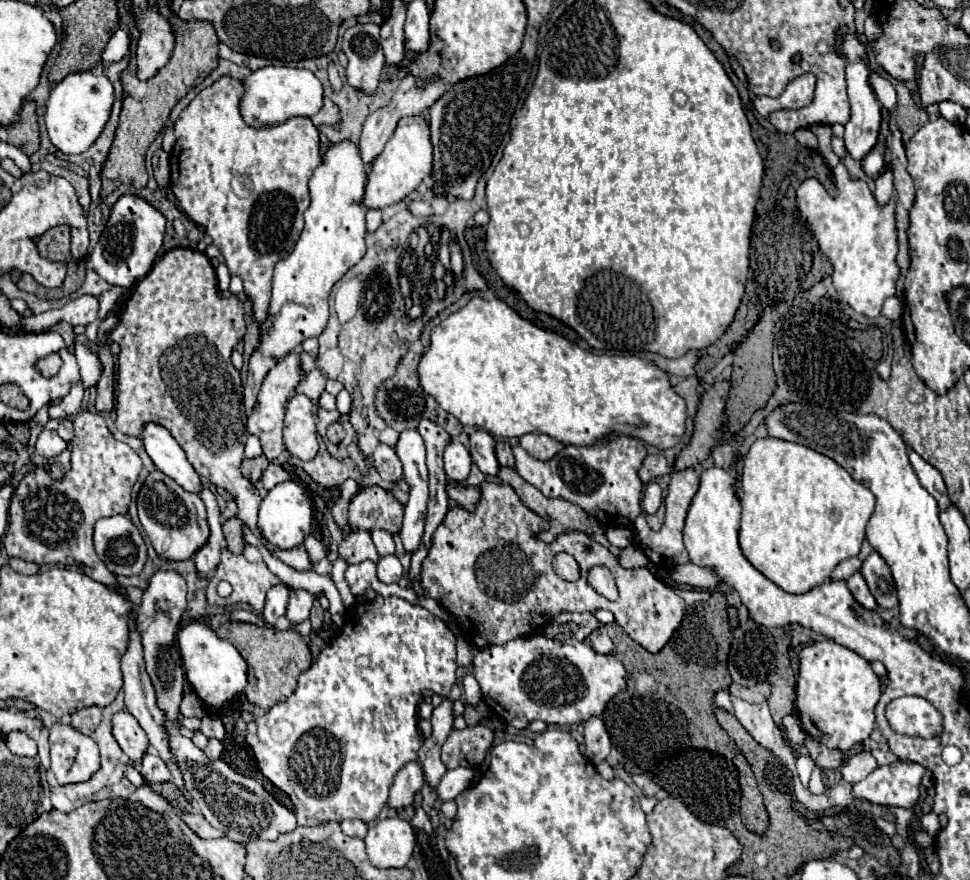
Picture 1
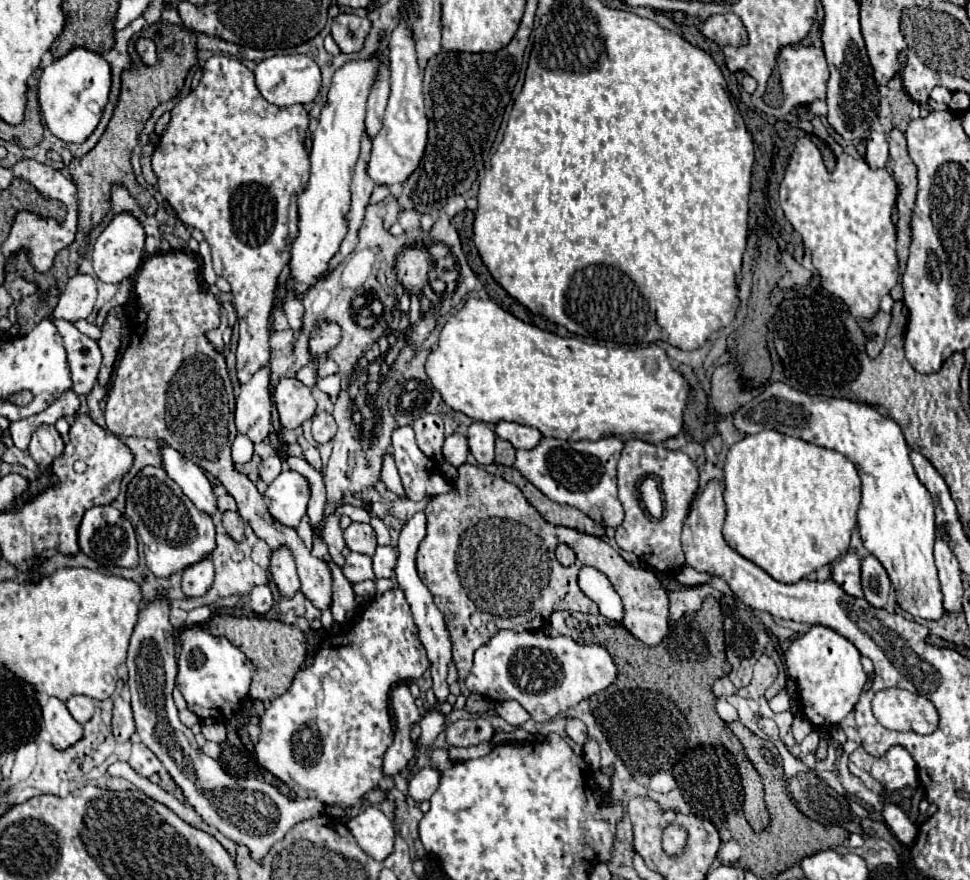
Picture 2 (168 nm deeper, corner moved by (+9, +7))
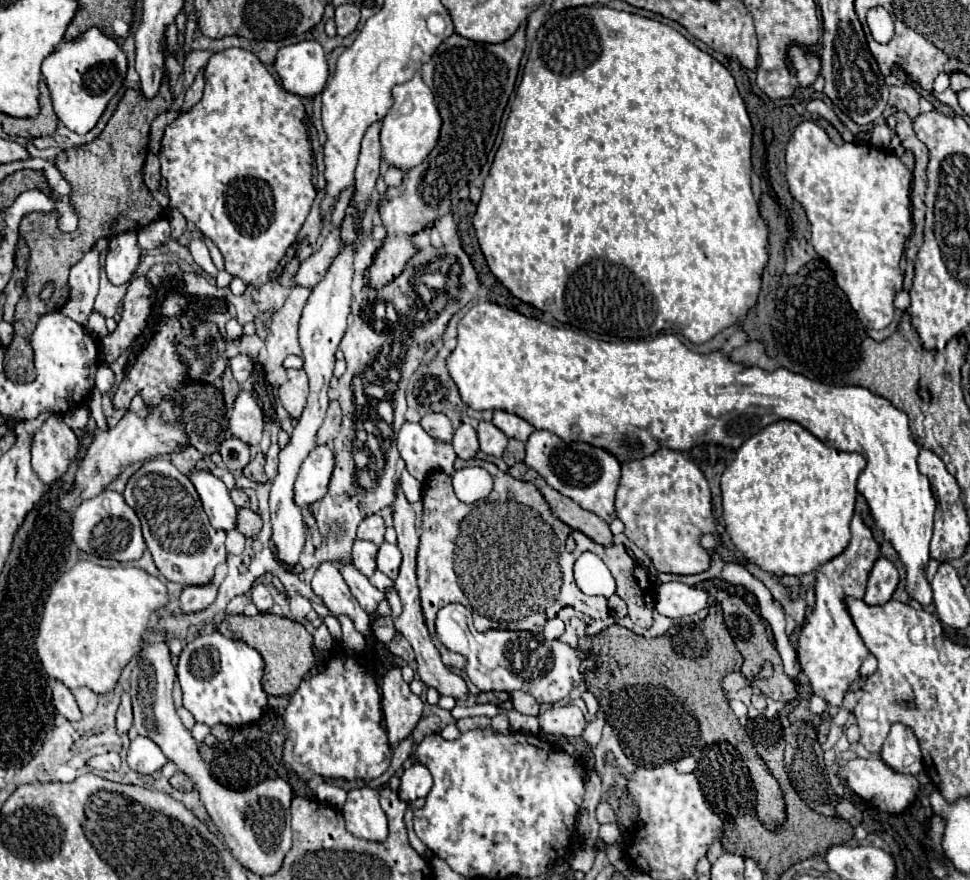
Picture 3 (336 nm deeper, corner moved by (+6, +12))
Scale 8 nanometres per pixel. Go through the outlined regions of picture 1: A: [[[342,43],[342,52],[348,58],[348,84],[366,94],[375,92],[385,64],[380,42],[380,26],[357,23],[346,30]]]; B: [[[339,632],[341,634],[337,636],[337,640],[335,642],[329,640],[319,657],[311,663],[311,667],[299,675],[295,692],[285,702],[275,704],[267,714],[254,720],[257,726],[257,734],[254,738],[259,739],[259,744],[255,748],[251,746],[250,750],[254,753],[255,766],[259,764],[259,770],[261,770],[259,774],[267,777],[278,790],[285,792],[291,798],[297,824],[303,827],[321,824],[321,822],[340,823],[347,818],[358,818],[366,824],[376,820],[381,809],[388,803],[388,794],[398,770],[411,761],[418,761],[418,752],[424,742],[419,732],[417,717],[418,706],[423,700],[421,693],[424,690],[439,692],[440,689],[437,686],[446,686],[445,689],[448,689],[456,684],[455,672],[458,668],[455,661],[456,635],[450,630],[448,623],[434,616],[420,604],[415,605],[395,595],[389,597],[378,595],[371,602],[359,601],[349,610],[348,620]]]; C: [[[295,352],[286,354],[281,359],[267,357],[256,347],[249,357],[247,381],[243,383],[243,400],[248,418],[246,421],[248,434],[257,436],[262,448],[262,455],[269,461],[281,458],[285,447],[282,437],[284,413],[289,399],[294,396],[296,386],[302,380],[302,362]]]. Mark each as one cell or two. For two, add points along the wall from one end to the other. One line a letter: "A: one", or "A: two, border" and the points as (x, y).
A: one
B: one
C: two, border (278, 359), (276, 364), (262, 379), (250, 413)

